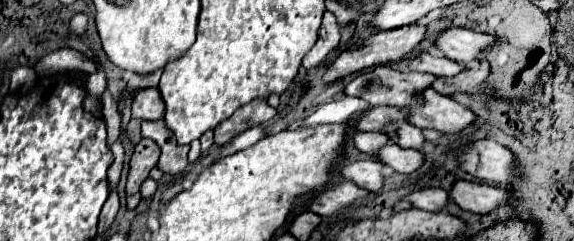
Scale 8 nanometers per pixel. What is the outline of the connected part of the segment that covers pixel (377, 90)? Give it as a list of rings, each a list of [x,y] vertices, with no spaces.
[[[384,64],[356,74],[346,86],[346,96],[356,96],[368,104],[384,104],[402,108],[418,102],[416,94],[434,82],[434,76],[422,72],[400,72]]]

